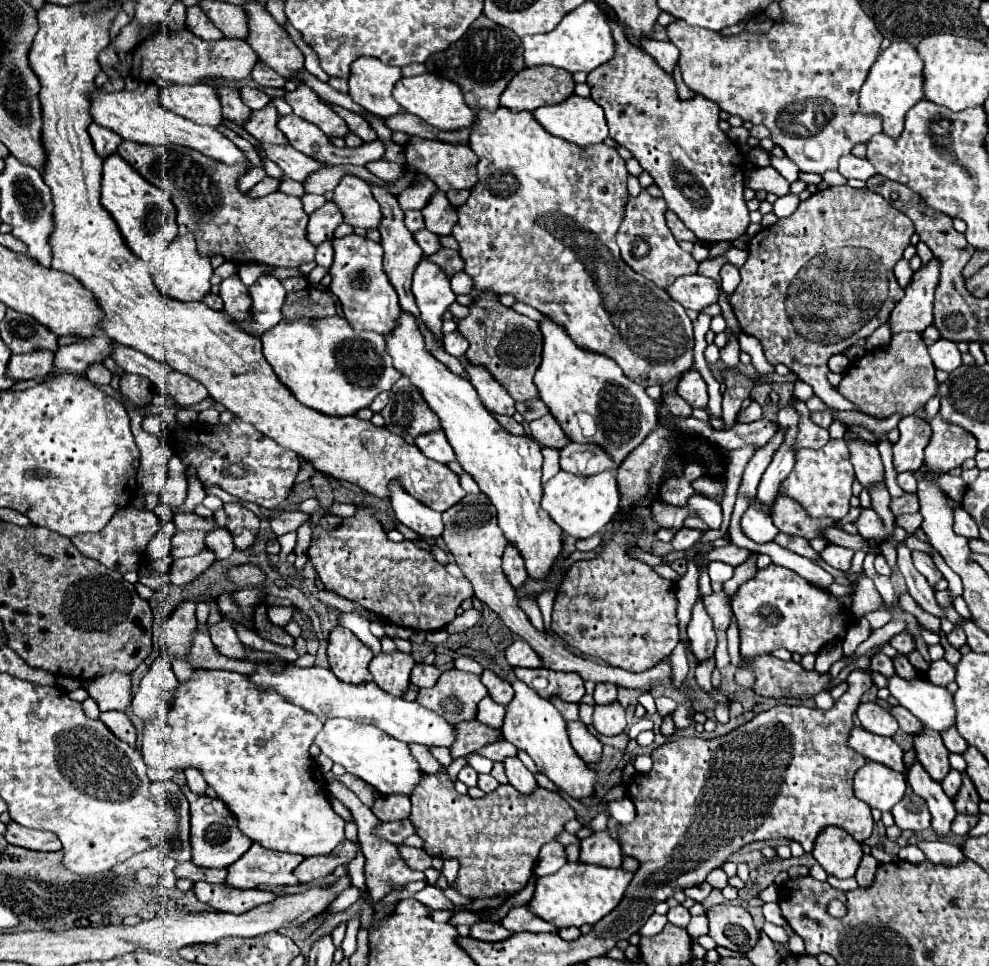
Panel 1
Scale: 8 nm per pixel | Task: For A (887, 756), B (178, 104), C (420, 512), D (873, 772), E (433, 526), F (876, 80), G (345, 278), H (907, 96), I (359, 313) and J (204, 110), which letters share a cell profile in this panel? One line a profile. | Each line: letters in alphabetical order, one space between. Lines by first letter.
A
B J
C E
D
F H
G I

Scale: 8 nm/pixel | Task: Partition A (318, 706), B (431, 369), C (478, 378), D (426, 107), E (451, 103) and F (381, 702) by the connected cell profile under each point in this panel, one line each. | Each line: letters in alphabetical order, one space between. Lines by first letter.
A F
B
C
D E

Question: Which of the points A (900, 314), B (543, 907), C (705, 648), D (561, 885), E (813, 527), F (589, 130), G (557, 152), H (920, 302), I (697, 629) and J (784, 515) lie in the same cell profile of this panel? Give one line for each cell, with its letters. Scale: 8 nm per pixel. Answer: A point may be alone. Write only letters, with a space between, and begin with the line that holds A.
A H
B D
C I
E J
F
G

